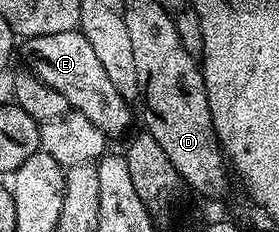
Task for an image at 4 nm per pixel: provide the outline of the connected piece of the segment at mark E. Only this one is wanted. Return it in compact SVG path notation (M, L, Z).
M79 28L70 32L54 32L54 36L30 38L23 45L27 69L54 88L54 92L62 92L69 107L75 113L86 116L86 120L90 120L90 124L97 126L105 136L120 134L131 124L133 107L114 88L97 53Z

